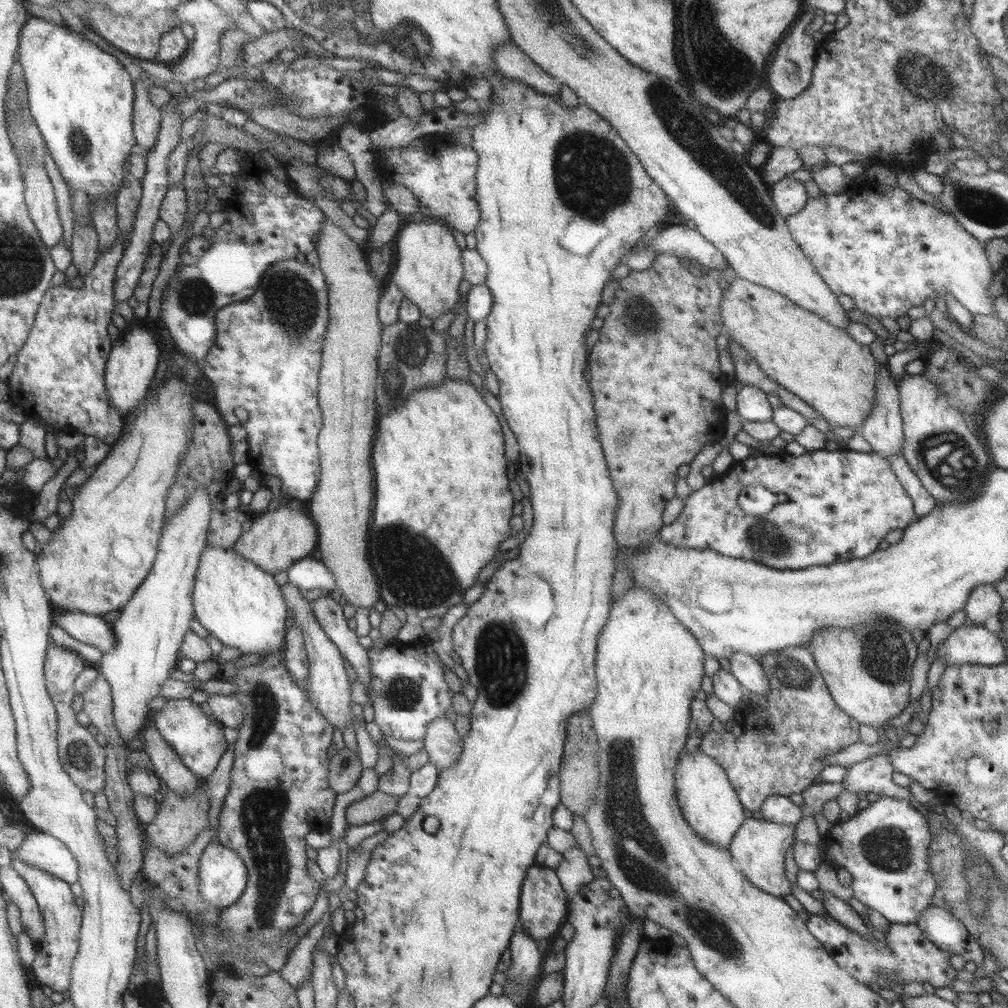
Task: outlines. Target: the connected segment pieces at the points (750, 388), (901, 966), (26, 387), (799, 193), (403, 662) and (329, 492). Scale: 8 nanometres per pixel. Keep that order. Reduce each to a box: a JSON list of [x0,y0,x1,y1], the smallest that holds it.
[[737,385,774,422],[807,912,959,989],[6,234,126,445],[770,176,809,218],[367,640,453,741],[308,216,384,608]]

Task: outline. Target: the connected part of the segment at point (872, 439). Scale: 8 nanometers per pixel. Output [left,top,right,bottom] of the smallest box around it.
[859,365,903,459]

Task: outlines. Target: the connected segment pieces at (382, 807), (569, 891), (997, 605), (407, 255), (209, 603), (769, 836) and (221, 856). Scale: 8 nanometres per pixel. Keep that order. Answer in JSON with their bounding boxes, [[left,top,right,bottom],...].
[[345,789,399,826],[555,844,595,899],[966,583,1003,624],[391,216,463,321],[193,548,288,658],[729,818,796,897],[199,843,248,908]]

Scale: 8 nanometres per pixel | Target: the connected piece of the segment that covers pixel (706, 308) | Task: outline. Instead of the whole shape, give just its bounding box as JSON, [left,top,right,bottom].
[589,254,737,548]

